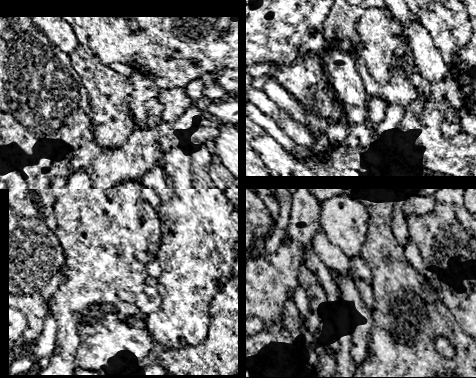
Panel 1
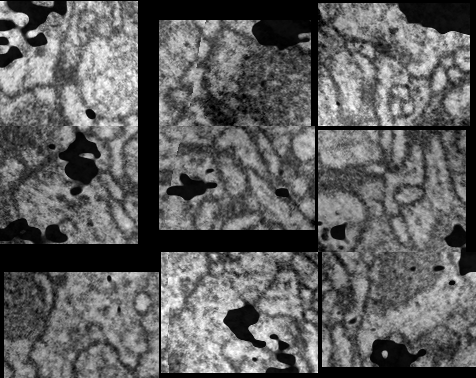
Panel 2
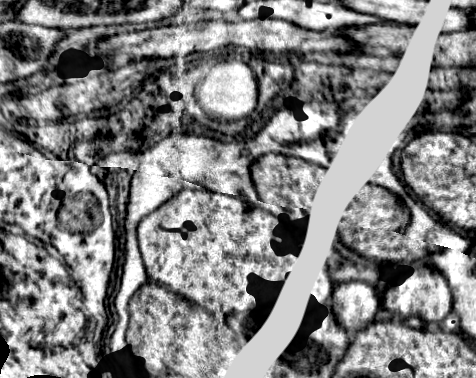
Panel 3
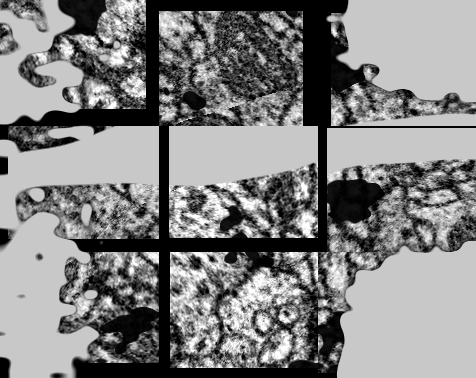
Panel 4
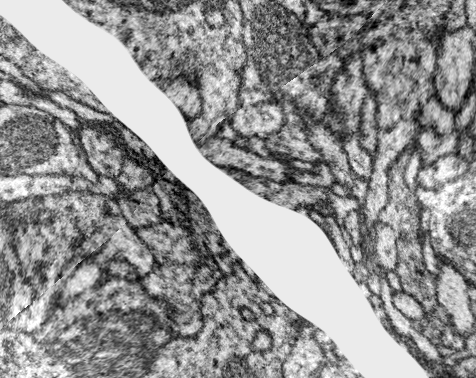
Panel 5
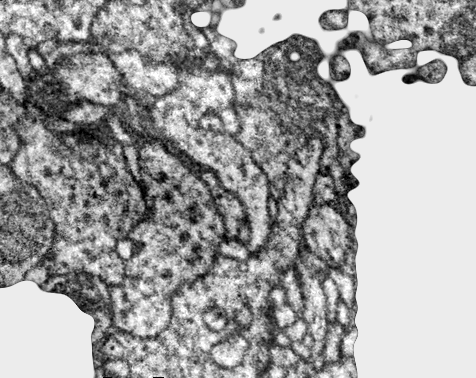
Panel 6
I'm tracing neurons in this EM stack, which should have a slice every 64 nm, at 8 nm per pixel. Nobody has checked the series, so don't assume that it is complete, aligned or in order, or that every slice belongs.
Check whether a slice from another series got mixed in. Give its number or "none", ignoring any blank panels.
3

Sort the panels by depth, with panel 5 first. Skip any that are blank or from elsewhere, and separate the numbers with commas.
5, 4, 6, 1, 2

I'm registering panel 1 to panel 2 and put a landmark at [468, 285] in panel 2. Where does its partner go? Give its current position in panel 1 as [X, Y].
[470, 333]

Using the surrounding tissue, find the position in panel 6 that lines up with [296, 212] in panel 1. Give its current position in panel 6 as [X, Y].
[282, 222]

